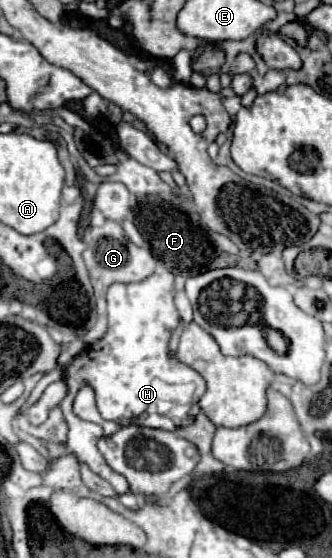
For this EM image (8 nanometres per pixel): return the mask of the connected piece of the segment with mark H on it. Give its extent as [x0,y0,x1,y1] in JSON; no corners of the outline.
[60,271,206,493]

